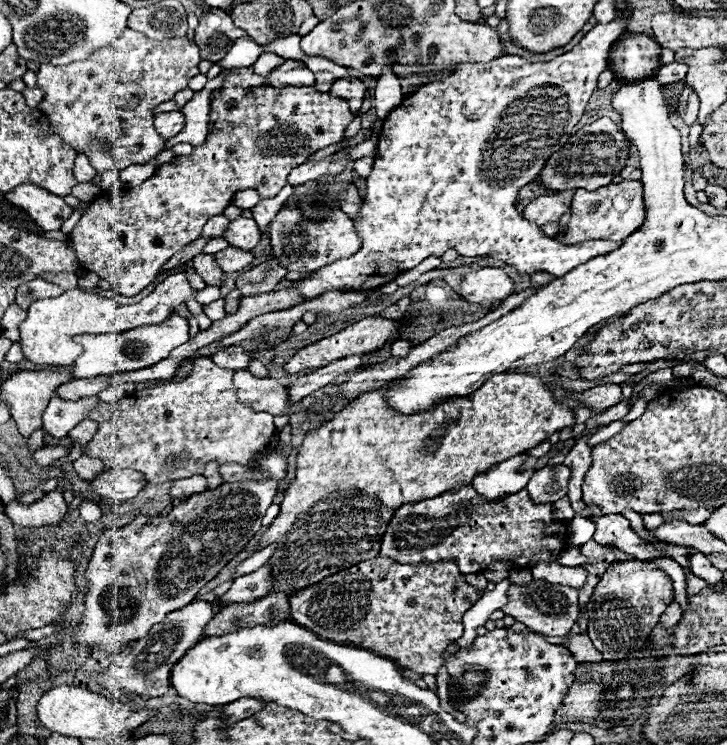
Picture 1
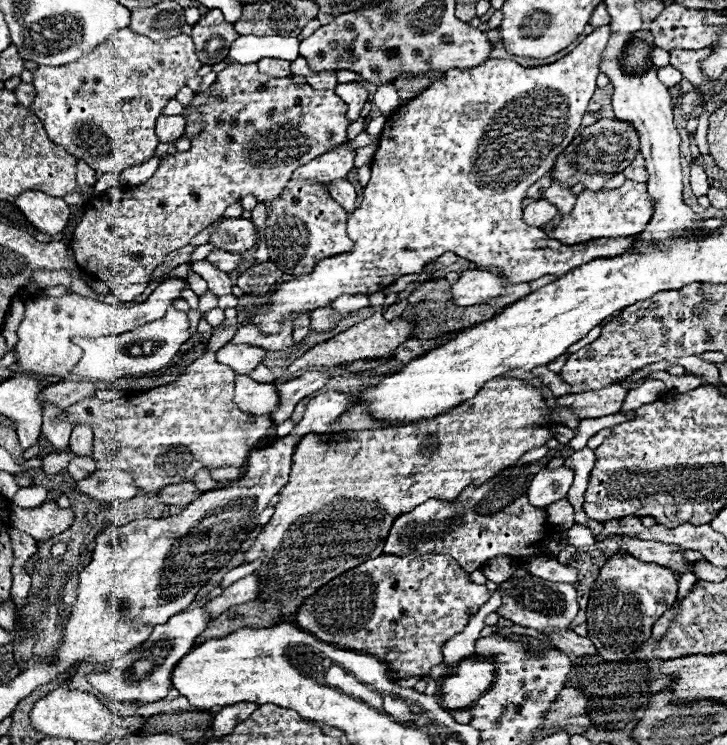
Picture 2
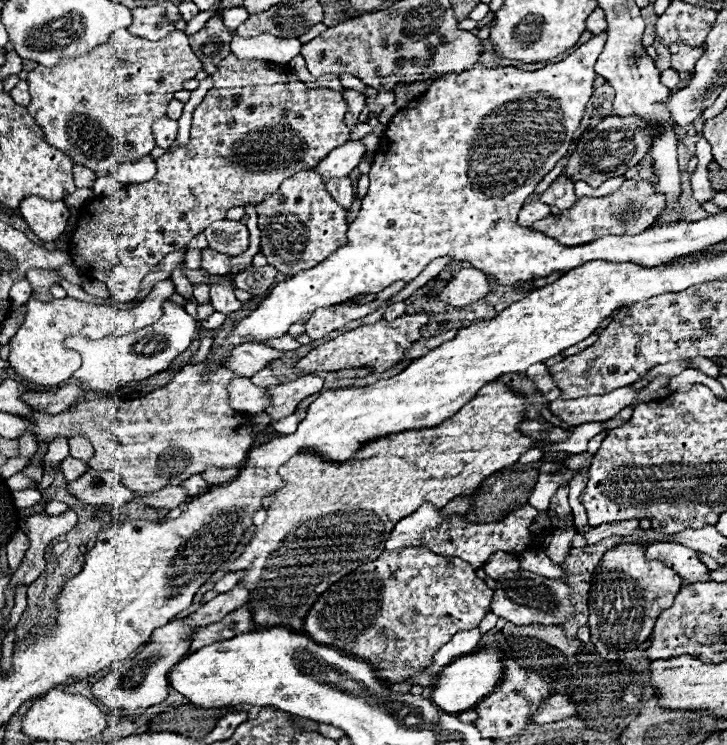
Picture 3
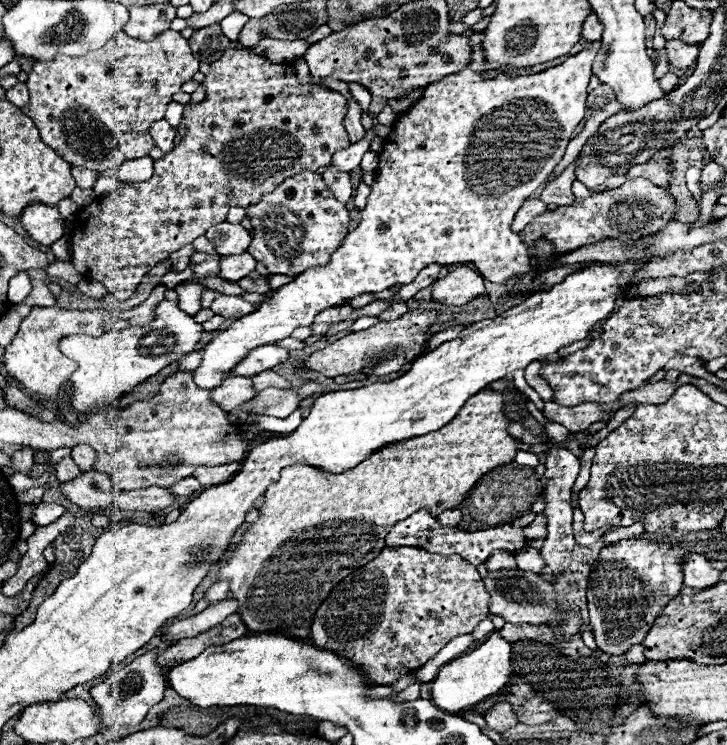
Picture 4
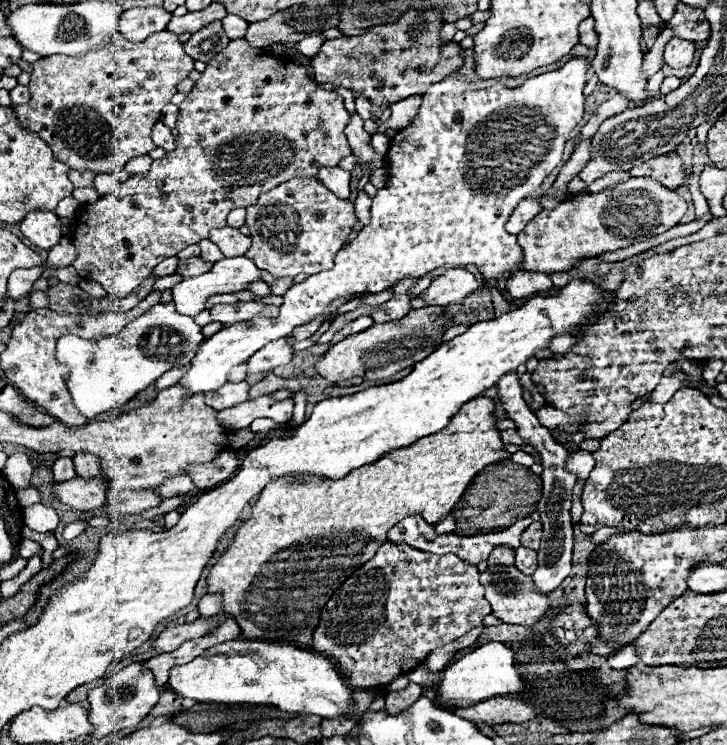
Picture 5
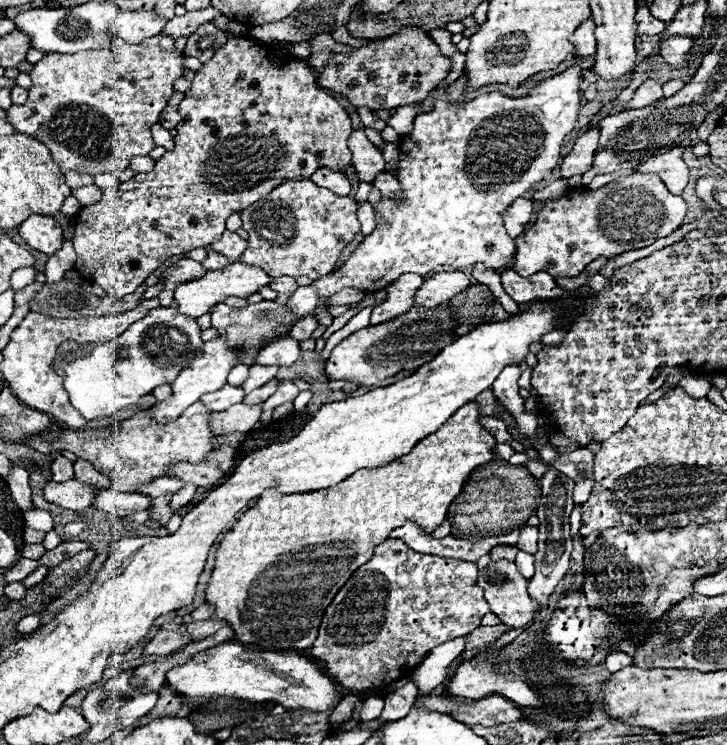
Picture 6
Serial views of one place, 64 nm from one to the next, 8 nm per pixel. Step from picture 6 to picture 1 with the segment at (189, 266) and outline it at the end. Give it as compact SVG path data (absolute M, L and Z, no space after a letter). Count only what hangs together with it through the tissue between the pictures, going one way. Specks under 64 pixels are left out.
M224 248L214 256L224 272L238 272L252 262L252 252L246 252L240 248Z

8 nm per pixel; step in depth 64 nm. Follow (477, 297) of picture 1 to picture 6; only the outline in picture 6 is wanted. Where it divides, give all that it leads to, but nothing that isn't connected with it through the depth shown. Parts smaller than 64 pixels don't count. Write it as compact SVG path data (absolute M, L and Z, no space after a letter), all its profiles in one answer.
M456 270L456 272L438 272L432 274L430 278L424 280L424 284L416 290L414 294L414 304L416 306L438 306L442 302L448 302L456 294L464 292L470 286L470 278Z

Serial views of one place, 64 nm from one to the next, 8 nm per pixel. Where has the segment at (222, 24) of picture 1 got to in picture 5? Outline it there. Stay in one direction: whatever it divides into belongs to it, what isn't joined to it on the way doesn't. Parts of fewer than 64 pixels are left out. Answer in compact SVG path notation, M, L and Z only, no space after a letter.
M212 22L208 26L204 26L202 30L198 30L196 34L190 36L190 40L184 44L184 50L200 62L208 62L212 60L212 56L216 56L222 48L228 46L228 36L224 36L222 24L220 22Z

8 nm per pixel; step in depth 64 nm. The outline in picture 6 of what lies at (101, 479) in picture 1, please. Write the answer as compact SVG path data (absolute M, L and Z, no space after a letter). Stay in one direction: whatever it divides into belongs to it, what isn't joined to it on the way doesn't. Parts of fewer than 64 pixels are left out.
M50 480L44 486L44 500L66 508L66 510L86 510L92 506L92 498L96 496L96 488L88 484L80 484L78 480L66 480L66 482L54 482Z

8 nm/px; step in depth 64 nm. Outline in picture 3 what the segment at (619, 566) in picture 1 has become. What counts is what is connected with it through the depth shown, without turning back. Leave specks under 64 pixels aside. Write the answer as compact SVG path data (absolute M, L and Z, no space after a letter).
M618 544L610 548L592 572L588 606L590 634L596 652L604 660L618 660L638 648L652 634L656 618L674 602L682 578L660 560L646 560L644 544Z

